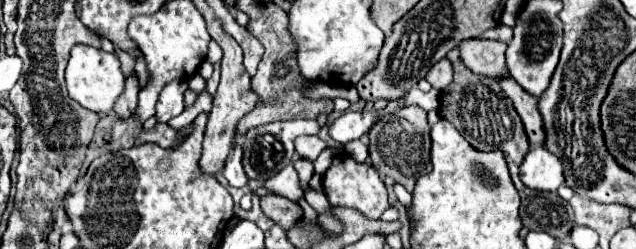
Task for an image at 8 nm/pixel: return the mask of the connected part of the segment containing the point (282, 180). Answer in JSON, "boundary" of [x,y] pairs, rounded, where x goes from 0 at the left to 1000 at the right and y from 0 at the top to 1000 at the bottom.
{"boundary":[[[459,663],[447,671],[437,703],[425,711],[421,727],[412,727],[412,759],[421,759],[434,783],[447,783],[450,799],[459,799],[459,807],[472,807],[478,767],[472,759],[472,727],[469,727],[469,695]]]}

